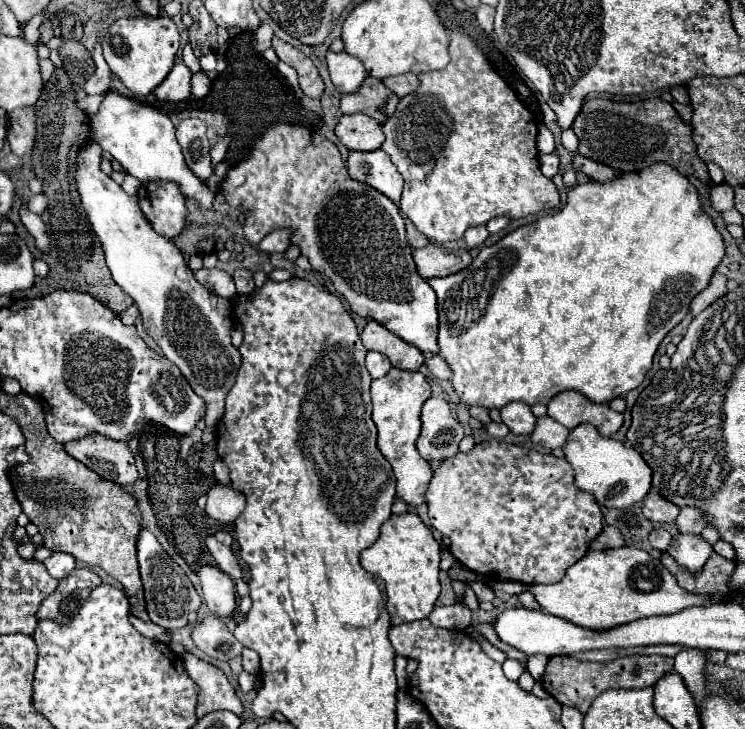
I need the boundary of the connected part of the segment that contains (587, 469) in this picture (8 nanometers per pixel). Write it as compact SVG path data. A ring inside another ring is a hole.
M591 424L573 428L565 446L565 458L575 470L575 486L595 496L599 506L625 510L639 504L651 488L651 468L643 462L641 454L613 438L605 438Z

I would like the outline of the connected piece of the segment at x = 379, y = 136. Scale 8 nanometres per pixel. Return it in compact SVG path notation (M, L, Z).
M365 114L341 116L335 128L335 134L343 146L347 146L349 150L361 150L361 152L379 150L385 140L381 124Z

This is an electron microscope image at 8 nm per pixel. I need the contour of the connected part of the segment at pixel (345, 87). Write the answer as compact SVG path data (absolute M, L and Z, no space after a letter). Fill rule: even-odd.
M327 52L327 68L331 74L331 82L341 94L355 92L361 86L363 78L367 76L363 64L347 52L339 52L339 54Z

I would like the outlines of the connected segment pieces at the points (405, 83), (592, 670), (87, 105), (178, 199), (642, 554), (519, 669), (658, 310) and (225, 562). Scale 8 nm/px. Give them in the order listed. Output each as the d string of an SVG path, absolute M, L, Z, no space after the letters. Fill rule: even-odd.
M399 74L399 76L389 76L383 80L389 90L393 90L399 98L415 92L419 88L419 78L415 74Z
M555 656L549 658L545 676L543 676L543 688L565 706L575 706L579 712L587 712L591 702L605 690L613 688L647 688L653 686L665 672L673 670L673 658L667 656L621 656L611 662L579 662L567 656Z
M88 95L85 99L78 100L77 106L90 115L97 112L103 99L104 95Z
M147 184L139 188L139 206L153 230L173 240L185 224L185 198L175 184Z
M631 546L611 548L611 550L589 550L587 556L583 556L583 560L579 560L567 570L563 580L559 580L557 584L529 586L529 592L535 596L535 600L541 604L545 612L569 620L587 630L611 630L647 616L669 616L691 606L711 606L721 602L717 594L691 594L679 588L675 578L661 566L659 560L651 558L645 550L631 548Z
M507 658L507 660L503 662L503 672L505 672L505 676L511 678L511 680L519 680L519 676L523 674L523 670L525 670L525 664L523 664L521 660Z
M655 164L641 172L621 174L617 180L599 184L599 182L587 182L577 184L569 190L569 202L561 212L543 216L533 224L519 226L517 230L505 234L499 242L493 246L481 248L479 256L461 272L451 274L447 278L429 278L429 286L437 294L437 312L439 312L439 356L449 364L451 378L459 400L467 406L481 406L485 410L501 410L509 402L527 402L529 406L535 404L549 404L553 396L559 392L575 390L583 396L587 396L595 404L609 404L611 400L625 396L627 392L635 390L647 370L651 368L653 356L657 352L657 346L667 336L671 328L675 328L685 314L689 312L689 302L699 294L711 280L715 268L719 266L721 258L725 254L723 238L715 230L711 218L703 212L697 190L689 184L689 180L679 174L675 168L665 164Z
M207 536L207 550L213 554L217 566L227 574L231 576L233 580L239 580L241 578L241 564L237 560L237 556L233 554L233 550L229 546L223 546L221 542L215 540L215 536Z

